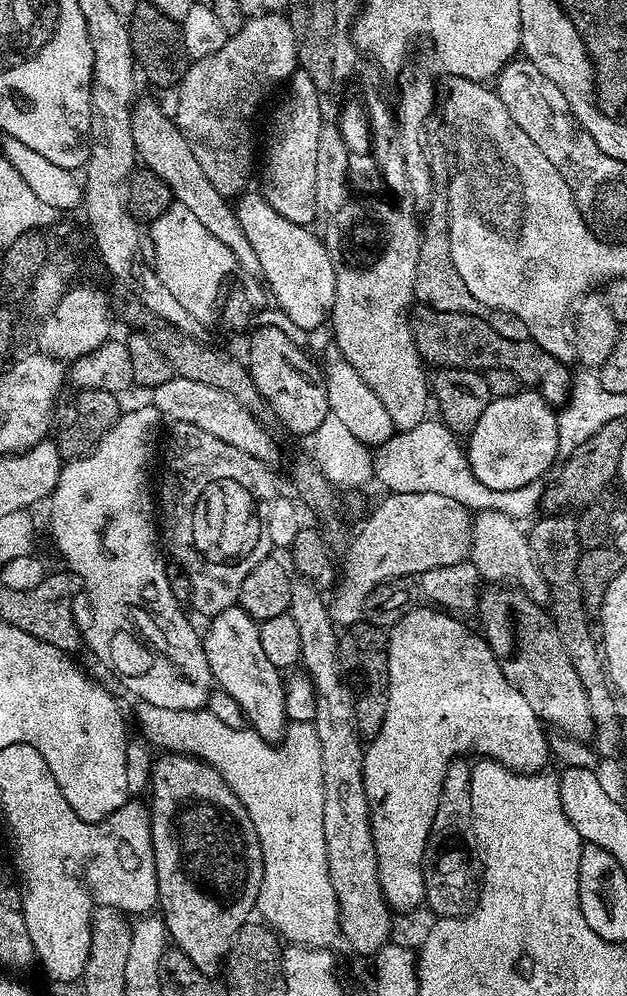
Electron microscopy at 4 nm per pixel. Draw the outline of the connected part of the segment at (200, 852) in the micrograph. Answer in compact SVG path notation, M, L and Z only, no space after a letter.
M164 754L161 757L152 768L149 818L157 871L158 912L164 917L171 943L198 966L203 976L215 977L232 951L240 928L249 923L251 916L248 915L253 915L256 907L264 873L262 846L254 822L250 822L250 814L246 814L246 806L238 802L238 794L226 786L218 770L194 756Z

